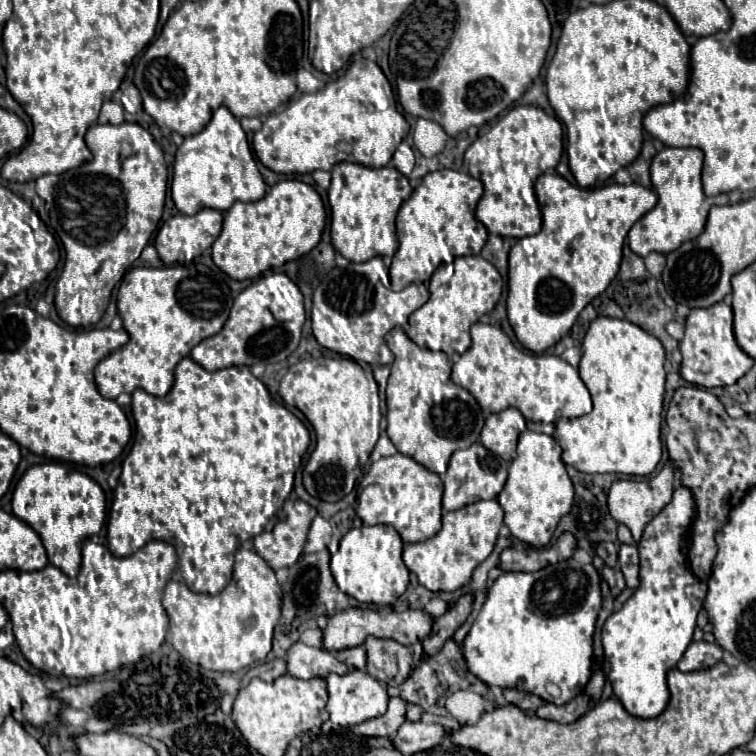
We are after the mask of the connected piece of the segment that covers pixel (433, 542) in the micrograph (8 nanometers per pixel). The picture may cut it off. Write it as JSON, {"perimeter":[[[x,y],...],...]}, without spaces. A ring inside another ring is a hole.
{"perimeter":[[[495,499],[477,501],[463,509],[447,511],[443,515],[441,531],[427,541],[407,545],[403,549],[403,561],[407,569],[417,575],[419,583],[429,591],[455,591],[463,587],[471,579],[473,569],[491,555],[501,525],[503,509]]]}

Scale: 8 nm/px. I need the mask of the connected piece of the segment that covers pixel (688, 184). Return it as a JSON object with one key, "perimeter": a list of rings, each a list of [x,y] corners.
{"perimeter":[[[665,147],[651,161],[651,183],[659,197],[657,205],[641,217],[629,231],[627,241],[629,249],[641,257],[649,253],[671,253],[681,243],[695,239],[707,221],[707,213],[711,205],[727,205],[727,195],[707,197],[701,187],[701,167],[703,167],[703,151],[701,149],[673,149]]]}

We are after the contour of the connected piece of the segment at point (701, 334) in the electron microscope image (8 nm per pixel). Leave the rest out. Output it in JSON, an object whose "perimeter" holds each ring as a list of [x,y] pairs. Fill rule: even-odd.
{"perimeter":[[[719,301],[707,309],[691,309],[687,317],[685,337],[679,343],[683,361],[681,361],[681,377],[699,387],[723,387],[733,385],[741,379],[751,367],[753,359],[743,353],[733,335],[733,311],[727,303]]]}

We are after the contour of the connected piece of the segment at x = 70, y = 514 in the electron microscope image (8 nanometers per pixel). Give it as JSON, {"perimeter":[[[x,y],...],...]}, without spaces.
{"perimeter":[[[43,463],[29,467],[19,479],[13,499],[13,515],[29,523],[41,537],[49,563],[77,577],[81,565],[81,545],[87,537],[101,531],[107,515],[103,489],[85,473],[79,473],[63,463]]]}

